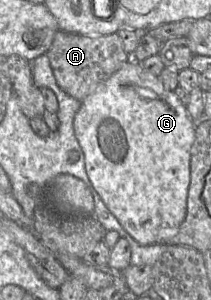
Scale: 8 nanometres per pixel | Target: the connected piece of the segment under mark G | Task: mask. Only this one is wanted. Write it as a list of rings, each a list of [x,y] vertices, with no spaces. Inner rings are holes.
[[[128,62],[81,102],[73,128],[85,155],[87,175],[123,229],[142,246],[167,244],[178,233],[187,213],[195,125],[186,106],[173,91],[164,88],[159,76]]]

